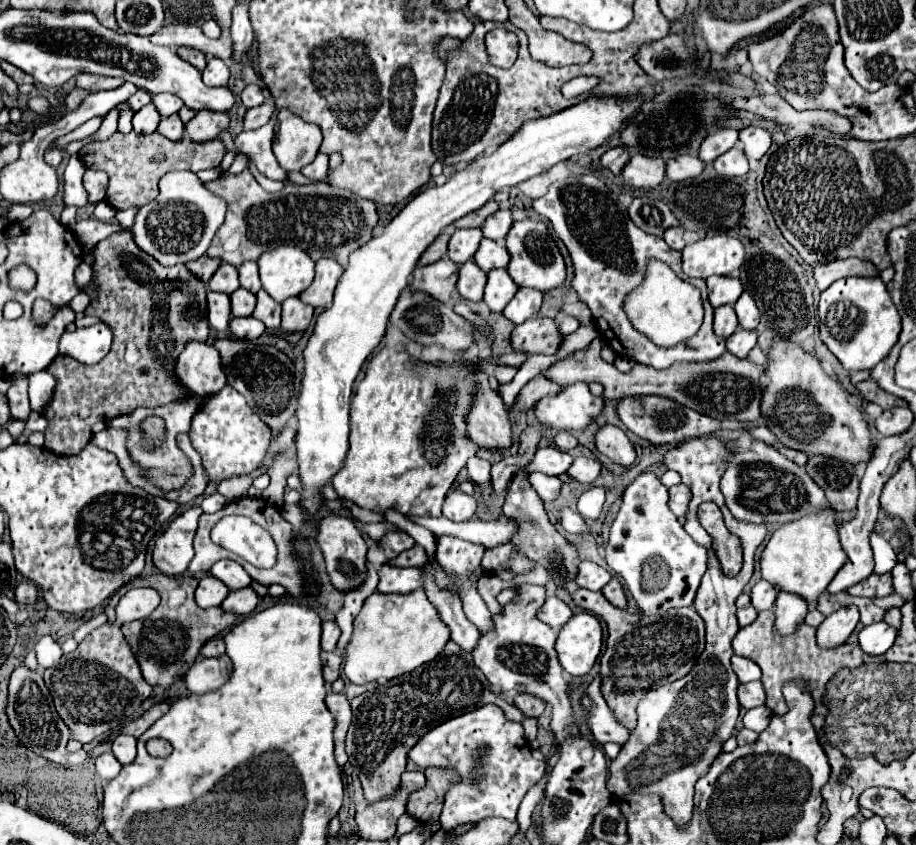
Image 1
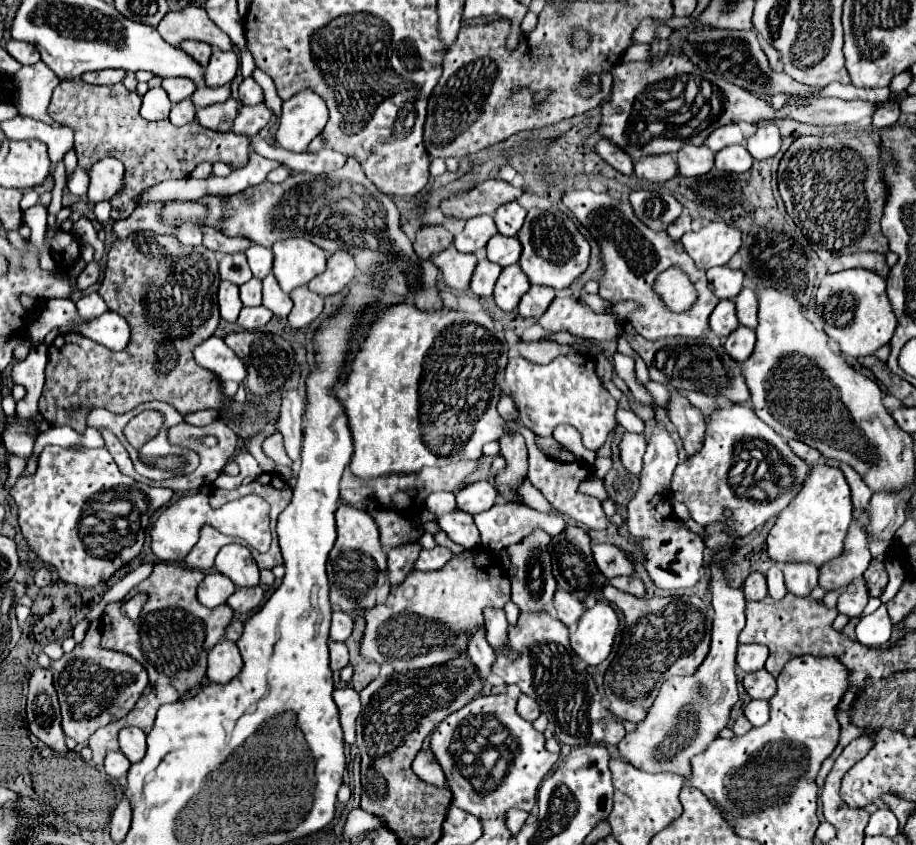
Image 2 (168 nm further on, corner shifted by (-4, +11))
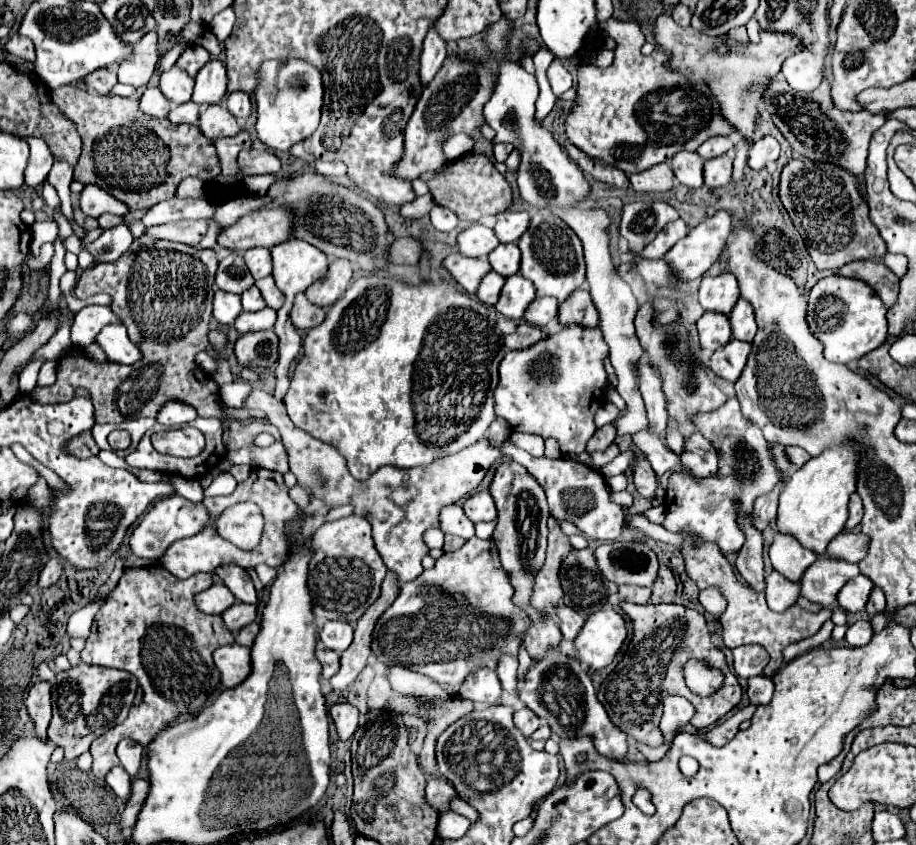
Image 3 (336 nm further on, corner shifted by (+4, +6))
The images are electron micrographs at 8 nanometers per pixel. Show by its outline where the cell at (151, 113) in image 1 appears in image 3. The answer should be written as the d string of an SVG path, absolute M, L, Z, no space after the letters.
M146 88L146 92L140 98L140 110L144 114L150 114L150 116L156 116L156 118L164 118L170 112L170 102L160 92L160 88Z

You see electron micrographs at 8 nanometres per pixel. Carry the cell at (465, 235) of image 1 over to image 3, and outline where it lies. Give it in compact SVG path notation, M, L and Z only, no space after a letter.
M472 224L468 230L460 232L458 236L458 248L464 256L474 256L474 258L488 256L498 244L500 242L496 234L482 224Z

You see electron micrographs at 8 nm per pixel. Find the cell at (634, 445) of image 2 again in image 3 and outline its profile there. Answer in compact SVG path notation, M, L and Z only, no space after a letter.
M640 458L634 466L634 484L636 484L636 490L644 496L644 498L652 498L656 488L658 488L658 476L656 472L652 470L650 462L646 458Z

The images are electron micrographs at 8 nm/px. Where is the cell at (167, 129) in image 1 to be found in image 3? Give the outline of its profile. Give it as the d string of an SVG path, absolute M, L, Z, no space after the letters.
M186 102L186 104L172 108L168 114L168 120L172 124L196 124L198 122L198 110L200 110L198 104Z

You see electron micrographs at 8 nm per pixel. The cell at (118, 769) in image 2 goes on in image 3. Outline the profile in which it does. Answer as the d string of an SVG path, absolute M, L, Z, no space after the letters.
M116 766L114 770L110 770L110 774L106 776L106 784L116 792L118 798L128 802L128 798L132 794L132 776L126 774L126 770L122 766Z

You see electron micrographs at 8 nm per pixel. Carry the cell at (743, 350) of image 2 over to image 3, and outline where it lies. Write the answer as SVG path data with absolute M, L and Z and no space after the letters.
M732 338L730 344L726 344L724 348L718 348L712 354L710 360L710 368L716 376L728 380L728 382L736 382L746 366L746 358L750 354L750 344L748 342L738 342Z

